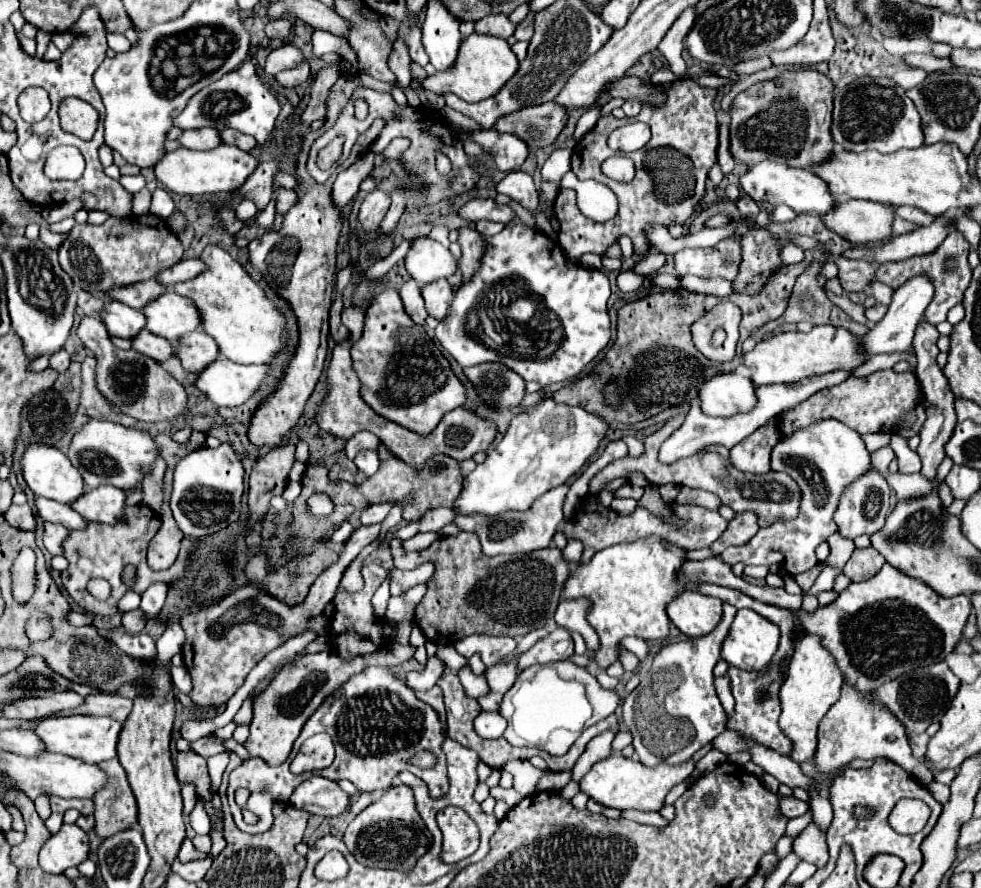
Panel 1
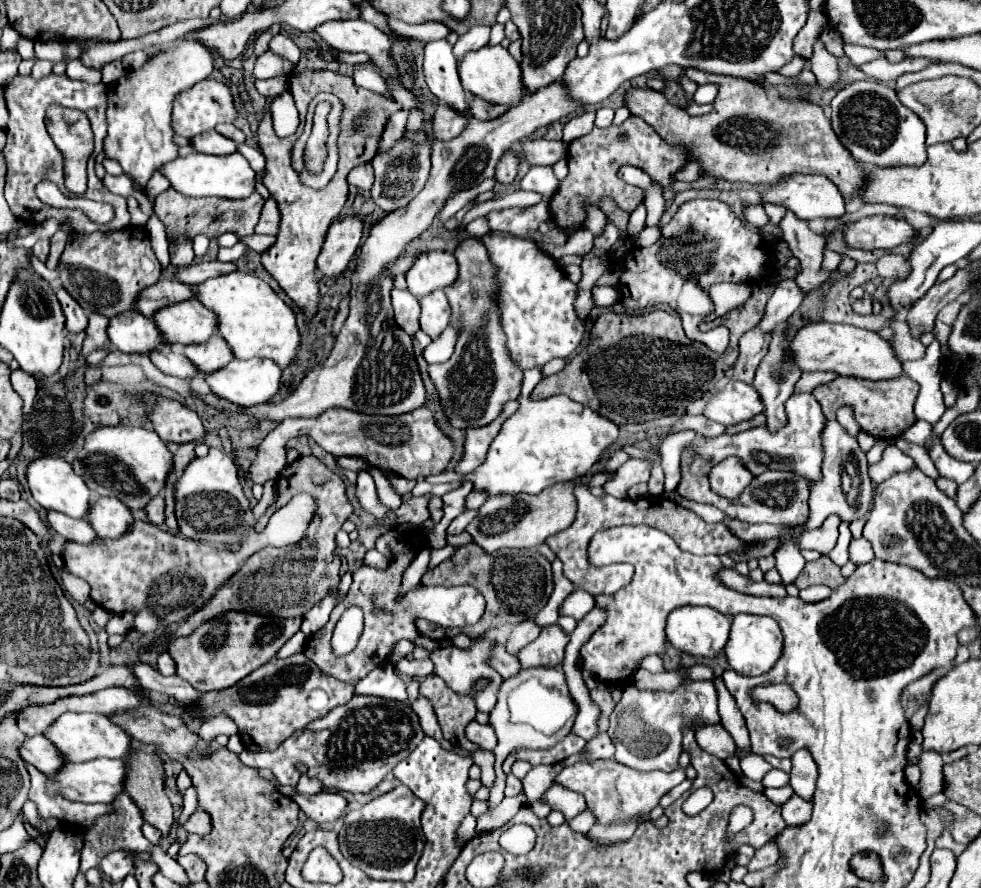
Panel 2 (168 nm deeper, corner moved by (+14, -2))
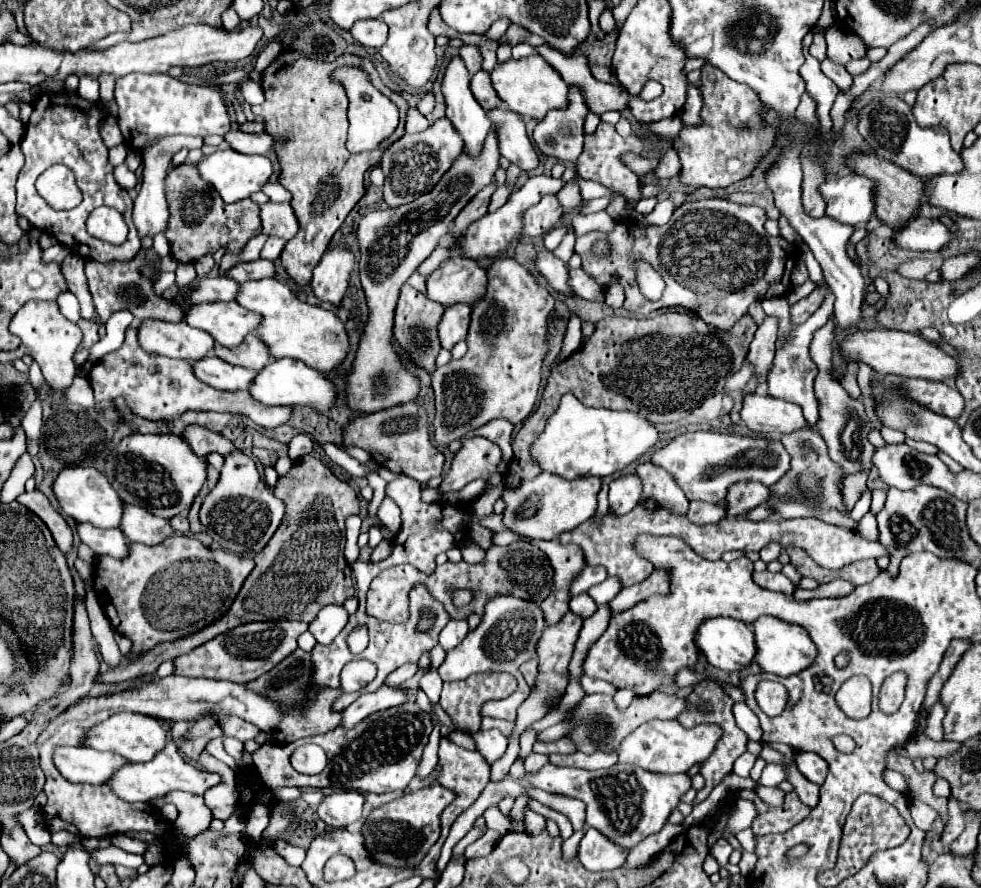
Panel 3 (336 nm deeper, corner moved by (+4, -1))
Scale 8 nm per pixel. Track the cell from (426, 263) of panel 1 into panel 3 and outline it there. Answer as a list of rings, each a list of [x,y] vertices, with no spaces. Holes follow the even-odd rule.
[[[454,255],[426,279],[426,285],[428,297],[444,307],[456,303],[474,305],[486,293],[488,275],[476,261]]]

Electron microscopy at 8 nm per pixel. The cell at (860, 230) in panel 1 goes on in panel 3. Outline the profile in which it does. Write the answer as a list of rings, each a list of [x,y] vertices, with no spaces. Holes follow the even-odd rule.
[[[916,217],[904,229],[894,231],[894,241],[902,249],[912,251],[940,251],[950,245],[954,233],[950,227],[940,223],[938,219]]]

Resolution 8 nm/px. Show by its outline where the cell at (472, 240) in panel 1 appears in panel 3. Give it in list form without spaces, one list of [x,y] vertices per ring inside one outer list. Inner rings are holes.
[[[498,257],[492,263],[488,291],[472,307],[466,357],[450,361],[432,373],[436,403],[432,437],[436,445],[444,447],[462,439],[468,431],[492,419],[508,419],[516,425],[530,415],[540,391],[542,361],[550,349],[548,315],[552,309],[552,293],[532,271],[510,257]]]

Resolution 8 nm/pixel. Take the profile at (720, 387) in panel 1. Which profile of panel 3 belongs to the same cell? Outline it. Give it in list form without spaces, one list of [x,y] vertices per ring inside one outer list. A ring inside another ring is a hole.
[[[756,393],[746,395],[740,415],[742,423],[746,423],[754,433],[762,433],[768,437],[812,427],[804,419],[802,409],[796,403],[774,399],[770,395],[766,397],[760,397]]]

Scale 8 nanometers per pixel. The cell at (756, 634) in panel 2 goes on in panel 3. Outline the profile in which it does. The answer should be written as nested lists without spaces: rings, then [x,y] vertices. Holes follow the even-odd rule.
[[[760,617],[754,623],[754,633],[756,633],[756,645],[758,645],[758,655],[756,655],[754,661],[766,673],[774,673],[774,675],[780,675],[780,677],[798,675],[800,671],[810,667],[810,663],[814,663],[814,659],[818,655],[814,641],[810,639],[808,631],[800,625],[786,623],[786,621],[776,619],[776,617]]]

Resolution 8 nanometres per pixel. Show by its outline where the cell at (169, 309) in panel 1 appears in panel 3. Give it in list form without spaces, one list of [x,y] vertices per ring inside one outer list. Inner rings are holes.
[[[236,301],[230,303],[200,303],[188,309],[186,323],[210,333],[216,343],[236,347],[242,339],[258,329],[262,315],[246,311]]]

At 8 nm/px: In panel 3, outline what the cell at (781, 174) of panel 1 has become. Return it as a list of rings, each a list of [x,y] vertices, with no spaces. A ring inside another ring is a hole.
[[[846,175],[834,181],[826,181],[820,187],[826,199],[826,215],[846,223],[868,223],[874,217],[874,181],[862,175]]]

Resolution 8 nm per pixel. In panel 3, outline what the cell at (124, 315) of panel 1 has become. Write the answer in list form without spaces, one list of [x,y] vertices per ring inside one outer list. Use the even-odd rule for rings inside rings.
[[[146,319],[140,325],[140,345],[154,355],[172,359],[188,359],[190,363],[208,357],[214,349],[214,339],[188,323],[166,323]]]

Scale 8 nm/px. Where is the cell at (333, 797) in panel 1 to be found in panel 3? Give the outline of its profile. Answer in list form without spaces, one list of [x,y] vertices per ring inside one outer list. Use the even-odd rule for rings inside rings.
[[[342,789],[328,795],[320,807],[320,819],[336,829],[342,829],[362,817],[365,799],[358,791]]]

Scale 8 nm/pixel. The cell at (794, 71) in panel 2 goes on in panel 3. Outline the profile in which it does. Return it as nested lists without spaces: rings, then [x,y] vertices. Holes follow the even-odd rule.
[[[814,33],[814,43],[810,47],[810,55],[816,57],[818,61],[826,59],[826,41],[824,41],[824,33]]]

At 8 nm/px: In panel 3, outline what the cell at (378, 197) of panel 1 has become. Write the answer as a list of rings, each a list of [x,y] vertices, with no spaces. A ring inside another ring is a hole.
[[[342,243],[336,249],[324,253],[322,261],[314,269],[314,277],[310,281],[312,293],[318,301],[340,303],[350,281],[350,271],[354,267],[354,255]]]

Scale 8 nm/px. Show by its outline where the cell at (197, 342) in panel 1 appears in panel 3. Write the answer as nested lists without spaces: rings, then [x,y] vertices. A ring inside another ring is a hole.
[[[256,333],[246,335],[244,343],[238,347],[214,345],[214,355],[230,365],[240,365],[240,367],[254,369],[254,371],[262,371],[262,367],[274,361],[266,343],[262,343],[262,339],[258,339]]]

